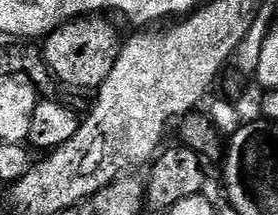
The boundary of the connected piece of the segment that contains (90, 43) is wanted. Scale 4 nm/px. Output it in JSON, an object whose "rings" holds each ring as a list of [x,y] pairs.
{"rings":[[[108,16],[74,18],[71,22],[63,22],[55,32],[43,39],[44,59],[61,87],[95,92],[106,80],[106,76],[110,76],[122,45],[120,30],[111,20]]]}

